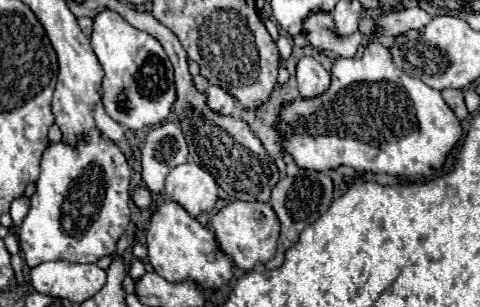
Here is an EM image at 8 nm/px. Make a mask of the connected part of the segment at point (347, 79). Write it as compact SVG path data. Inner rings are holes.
M368 43L362 59L334 59L330 87L316 97L298 97L286 103L278 111L278 129L284 131L284 139L280 139L284 153L302 169L326 171L348 165L356 171L386 173L394 177L432 177L436 171L442 171L448 153L462 137L460 121L446 105L440 91L400 71L392 61L390 51L380 43Z

